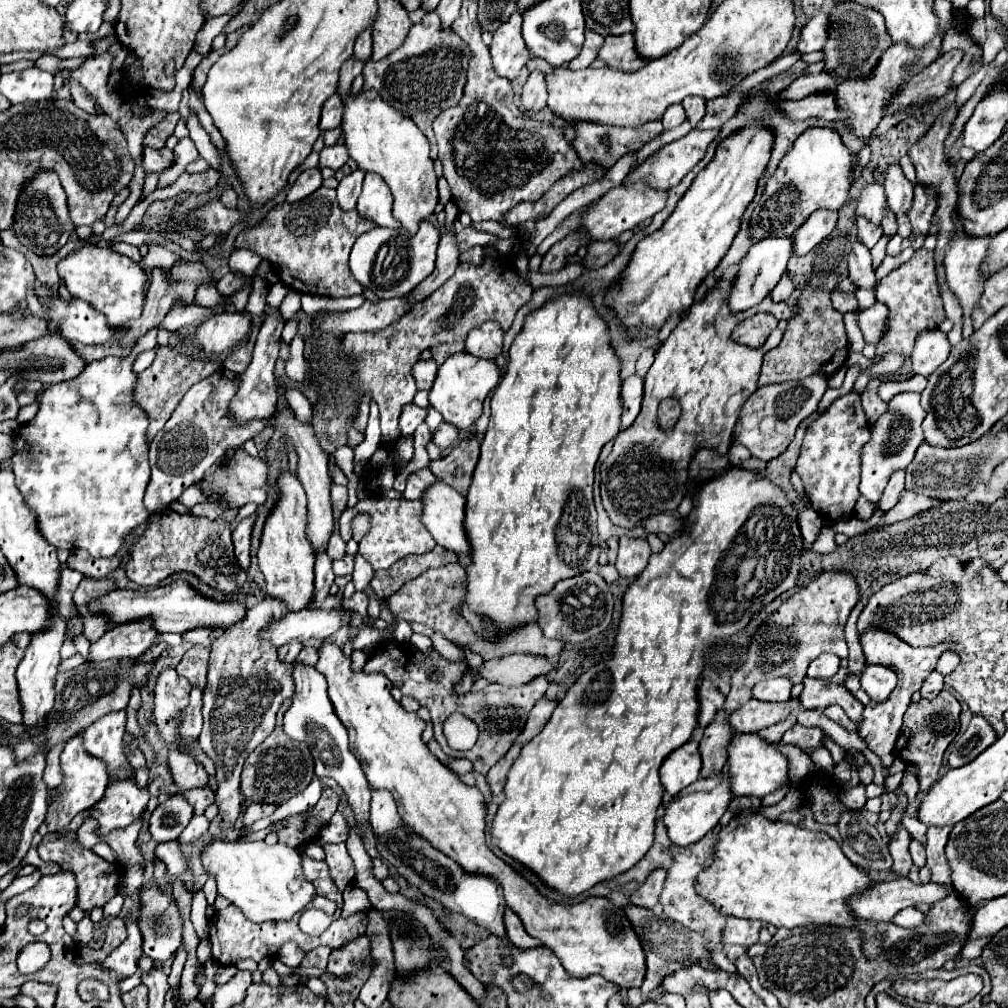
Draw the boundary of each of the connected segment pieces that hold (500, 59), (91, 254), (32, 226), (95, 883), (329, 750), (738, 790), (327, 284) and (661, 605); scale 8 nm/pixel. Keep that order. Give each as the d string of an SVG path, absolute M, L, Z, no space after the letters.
M514 13L506 23L502 23L502 27L498 27L492 33L494 37L490 43L490 55L492 55L494 71L500 77L506 77L506 79L518 77L520 69L526 65L530 57L530 51L522 39L520 27L522 27L522 15Z
M84 245L72 251L66 259L58 263L58 275L64 281L72 297L90 303L96 311L106 315L110 327L122 325L130 319L138 319L144 307L144 283L146 275L136 261L118 255L112 247Z
M38 171L36 177L24 187L18 209L14 215L14 233L22 245L32 249L36 255L54 255L60 247L64 247L74 231L74 225L68 215L66 193L58 181L54 171Z
M56 839L56 841L46 841L38 845L38 853L42 861L52 861L62 867L62 871L72 871L76 875L78 883L78 907L84 911L92 911L94 907L104 907L116 893L118 885L122 881L122 865L118 863L108 863L102 857L98 857L94 851L84 849L78 839Z
M294 665L294 683L296 683L296 695L292 701L292 707L284 715L284 731L288 737L296 741L304 741L314 757L316 763L316 775L318 777L334 777L336 783L346 793L346 799L354 811L356 825L370 827L370 785L366 781L366 775L358 763L358 759L348 749L348 735L346 727L338 723L334 709L330 707L330 699L326 695L326 679L320 675L314 667L306 665Z
M734 733L730 737L730 743L726 745L726 759L732 795L752 795L762 799L768 793L780 789L784 783L788 783L786 759L772 743L766 743L756 733Z
M320 187L318 191L314 191L310 197L302 201L276 205L258 227L246 229L236 237L236 247L250 249L258 253L262 259L266 259L288 289L294 289L298 293L322 295L322 297L352 297L352 295L360 295L364 287L352 277L348 269L348 255L350 255L354 241L362 233L374 227L376 223L366 217L360 217L358 211L342 211L336 201L336 189Z
M730 467L730 471L724 477L714 479L698 489L698 493L694 497L694 509L688 515L688 521L690 521L688 523L690 535L682 533L676 539L672 539L670 543L666 543L664 551L658 555L652 555L644 573L628 587L624 601L622 601L622 621L620 621L620 629L616 635L618 639L614 645L614 659L606 661L602 665L596 665L596 667L588 669L586 673L582 673L582 677L560 699L558 707L554 709L552 719L546 723L546 727L522 749L520 757L514 761L514 765L510 767L508 777L506 777L506 785L504 785L506 797L504 797L502 805L498 807L498 813L492 821L490 835L498 841L498 847L508 857L516 859L520 865L524 865L526 869L536 873L544 885L548 885L550 889L558 891L564 897L578 897L584 891L592 889L594 885L628 871L648 853L648 849L652 847L652 841L654 841L656 811L662 803L662 793L664 793L664 787L662 787L660 777L658 777L658 769L660 769L662 761L674 749L678 749L680 745L684 745L690 739L694 727L698 725L696 723L696 715L698 715L696 687L698 687L700 673L704 669L704 663L702 663L704 649L722 637L728 637L728 635L742 631L754 613L758 613L764 605L774 601L784 591L792 589L796 579L798 579L800 553L802 553L804 539L802 539L800 529L798 529L796 509L786 499L786 495L778 487L774 487L766 477L754 475L754 473L744 471L740 467Z

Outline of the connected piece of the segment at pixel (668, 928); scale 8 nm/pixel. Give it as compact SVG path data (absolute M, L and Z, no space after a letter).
M628 905L626 915L628 915L634 931L638 933L638 937L642 941L642 947L644 947L644 953L646 953L648 971L646 971L644 983L640 987L644 999L648 999L648 993L652 989L656 989L666 975L670 975L670 973L674 973L674 971L678 971L682 967L698 965L702 959L710 961L710 951L708 951L706 941L698 933L694 933L690 929L684 929L680 923L660 919L650 909L642 909L642 907L636 907L636 905Z

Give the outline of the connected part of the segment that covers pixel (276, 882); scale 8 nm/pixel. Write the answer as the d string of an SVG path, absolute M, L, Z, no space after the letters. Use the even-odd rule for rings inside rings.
M210 839L202 847L202 865L208 877L216 879L218 895L226 897L256 923L292 919L316 895L314 885L302 873L300 853L282 843L266 845L264 841Z

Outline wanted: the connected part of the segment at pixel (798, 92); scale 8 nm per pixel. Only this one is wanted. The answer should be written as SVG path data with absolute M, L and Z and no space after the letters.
M822 71L818 75L806 75L806 77L794 79L786 89L778 93L778 97L780 99L804 99L822 87L832 87L834 83L838 83L838 77L834 73Z

